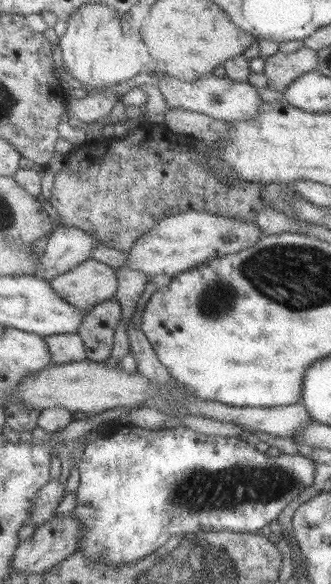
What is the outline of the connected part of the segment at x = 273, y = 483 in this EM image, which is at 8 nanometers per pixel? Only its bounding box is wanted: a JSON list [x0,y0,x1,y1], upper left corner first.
[71,426,314,565]

